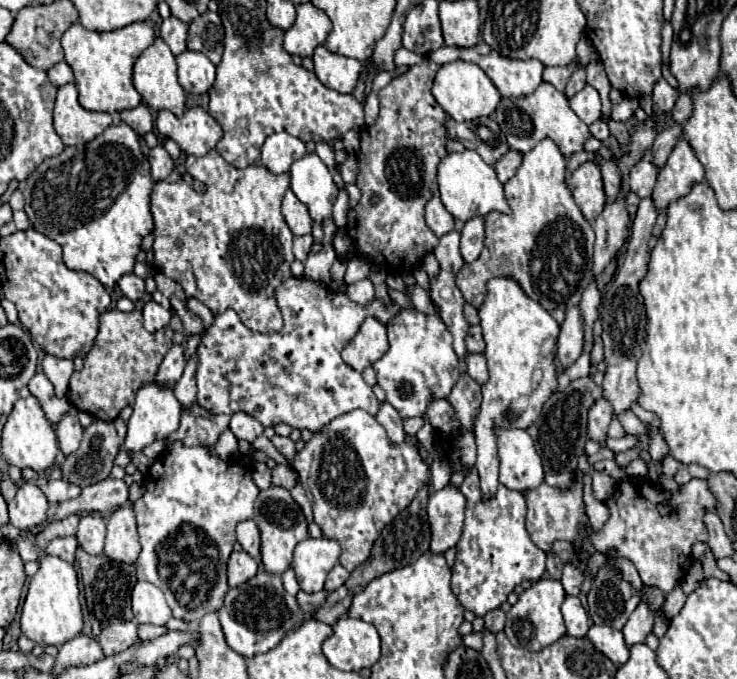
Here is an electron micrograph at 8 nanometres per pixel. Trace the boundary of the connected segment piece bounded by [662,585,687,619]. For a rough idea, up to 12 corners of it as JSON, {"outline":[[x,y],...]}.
{"outline":[[678,585],[662,609],[668,619],[678,615],[687,596]]}

